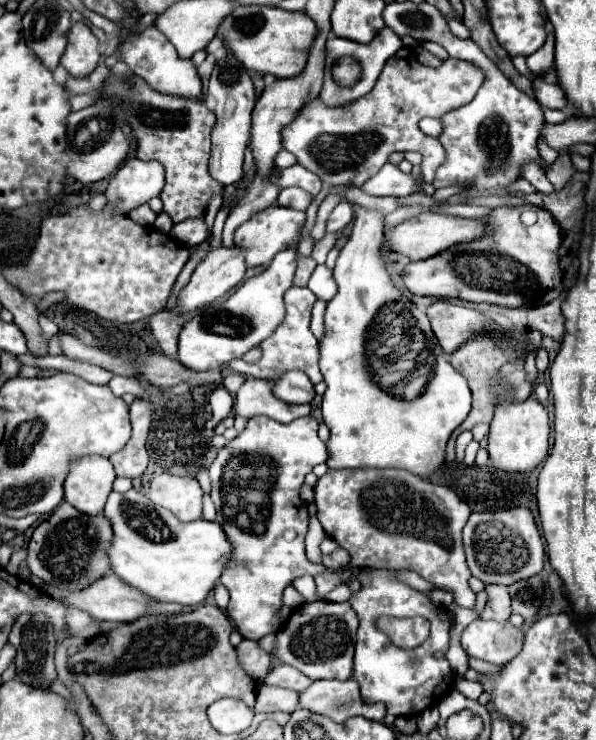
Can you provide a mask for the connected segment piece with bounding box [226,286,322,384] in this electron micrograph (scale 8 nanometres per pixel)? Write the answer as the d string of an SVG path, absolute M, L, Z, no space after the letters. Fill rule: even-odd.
M292 286L286 292L284 300L286 300L286 318L274 330L274 334L268 336L260 344L260 348L262 348L260 362L248 364L242 358L238 358L238 360L232 360L226 368L230 368L232 372L238 372L242 376L272 380L272 378L280 378L282 374L286 374L286 372L290 372L294 368L300 368L300 364L296 364L296 362L304 362L304 370L302 372L312 380L312 384L318 384L322 380L322 372L318 368L318 340L316 340L316 336L310 330L310 314L312 314L312 306L316 302L316 296L308 288L296 288L296 286ZM290 362L294 364L294 368L288 368Z

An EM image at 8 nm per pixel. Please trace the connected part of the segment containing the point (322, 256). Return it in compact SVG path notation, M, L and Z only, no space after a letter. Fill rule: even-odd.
M326 234L322 240L318 240L318 242L314 244L312 256L316 258L318 264L324 264L324 262L326 262L326 254L332 250L334 244L336 244L336 234Z

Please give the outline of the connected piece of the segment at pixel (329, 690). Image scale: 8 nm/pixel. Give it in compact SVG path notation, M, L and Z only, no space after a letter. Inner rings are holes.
M354 678L348 680L314 680L304 692L300 692L298 706L314 714L322 714L334 722L346 722L352 716L364 716L368 720L384 720L386 706L382 702L366 704L360 696Z

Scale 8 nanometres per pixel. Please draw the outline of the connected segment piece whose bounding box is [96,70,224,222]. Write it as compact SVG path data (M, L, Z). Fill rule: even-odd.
M112 70L106 84L96 94L102 98L102 104L106 108L120 106L124 110L126 122L136 138L136 156L140 160L162 162L166 170L166 184L160 192L160 200L164 204L164 212L172 218L172 222L202 218L212 194L222 194L224 190L224 186L208 174L210 132L216 124L216 114L210 112L204 102L156 94L150 90L150 86L146 86L146 82L142 82L142 78L126 72Z

